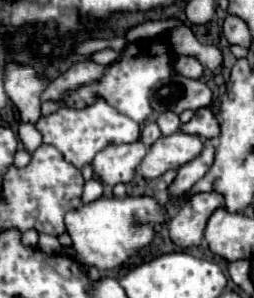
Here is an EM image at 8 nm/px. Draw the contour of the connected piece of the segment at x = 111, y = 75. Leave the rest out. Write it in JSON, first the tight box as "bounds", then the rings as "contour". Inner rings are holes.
{"bounds":[69,36,177,124],"contour":[[[167,36],[137,40],[127,44],[119,60],[115,60],[105,68],[105,78],[101,78],[101,82],[89,82],[89,86],[81,86],[81,90],[73,90],[73,94],[69,94],[69,102],[73,102],[73,106],[89,106],[89,102],[93,102],[93,94],[101,94],[101,98],[105,98],[105,102],[109,102],[111,106],[117,106],[121,114],[143,124],[151,114],[149,92],[153,84],[173,74],[177,74],[177,70],[175,70],[175,58]]]}

